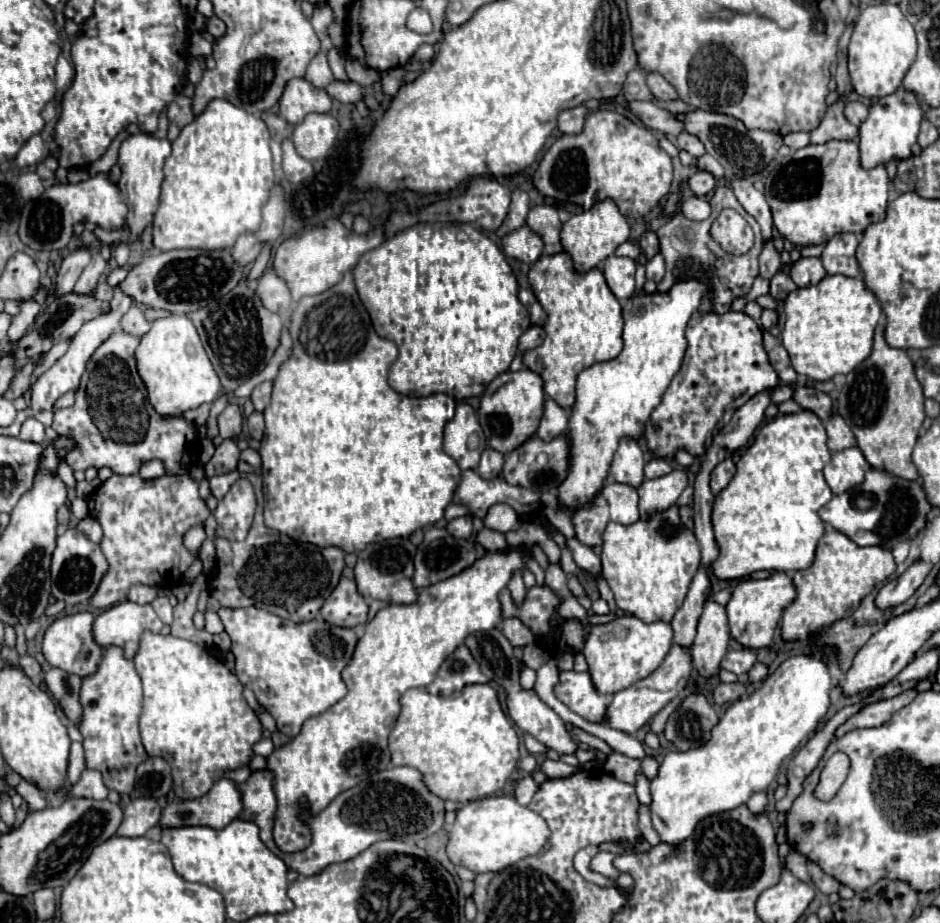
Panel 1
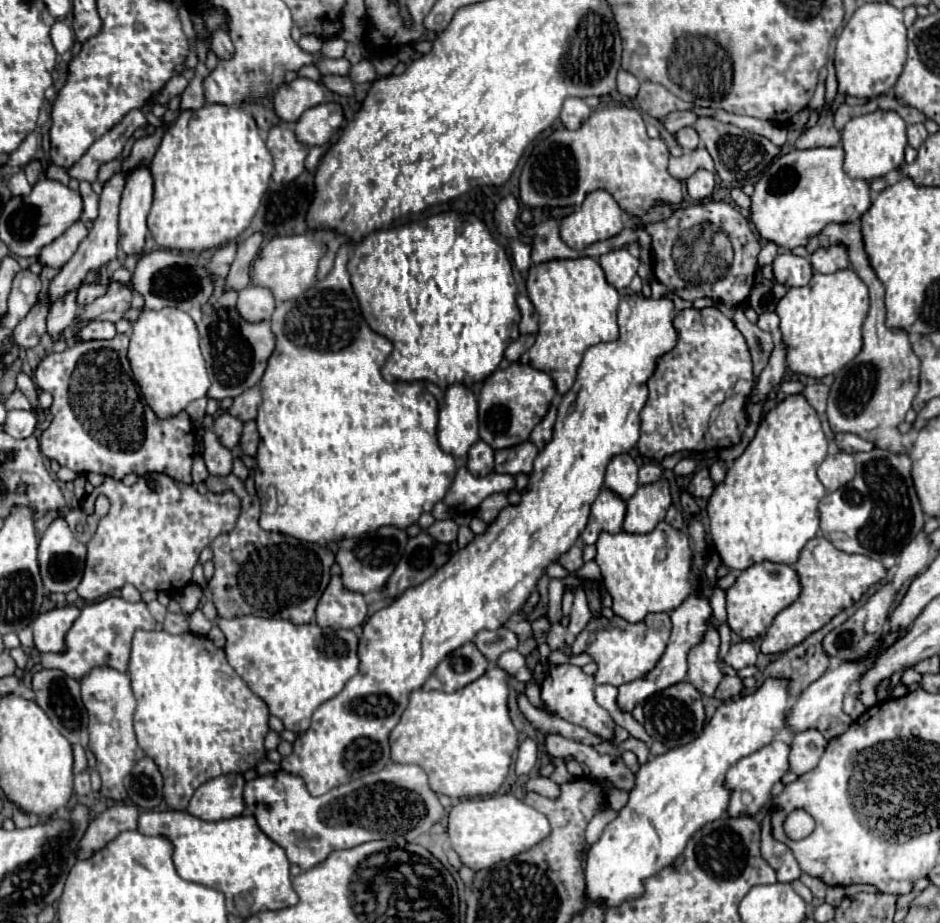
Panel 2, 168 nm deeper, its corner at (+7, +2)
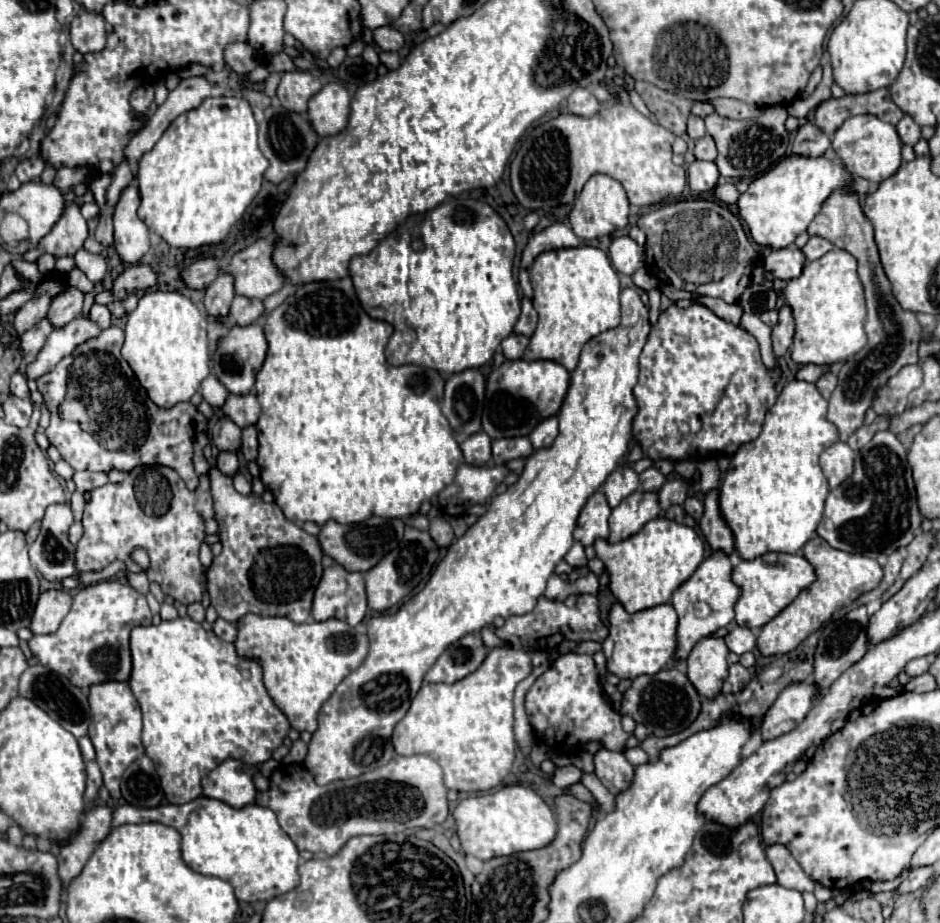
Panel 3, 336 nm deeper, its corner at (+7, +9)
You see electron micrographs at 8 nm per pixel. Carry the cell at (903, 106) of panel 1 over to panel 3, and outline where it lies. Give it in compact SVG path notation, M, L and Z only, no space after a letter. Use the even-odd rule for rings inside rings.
M851 116L843 122L843 126L833 134L831 146L835 154L841 158L843 166L849 170L849 174L865 178L869 182L883 182L885 178L893 176L897 168L901 166L901 140L893 124L883 122L875 116Z

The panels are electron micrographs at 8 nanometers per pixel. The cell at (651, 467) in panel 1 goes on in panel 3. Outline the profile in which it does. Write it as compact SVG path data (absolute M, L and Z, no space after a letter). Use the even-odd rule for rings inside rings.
M647 468L639 478L641 478L641 490L643 492L657 492L665 482L665 476L655 468Z

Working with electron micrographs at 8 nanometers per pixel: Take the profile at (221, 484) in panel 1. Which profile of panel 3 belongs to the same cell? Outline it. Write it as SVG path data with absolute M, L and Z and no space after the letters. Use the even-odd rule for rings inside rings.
M217 468L209 470L209 478L213 490L215 518L219 524L219 538L223 544L223 552L217 558L213 558L213 564L209 568L209 596L219 618L235 624L237 618L243 618L245 614L259 614L259 616L285 616L297 624L307 622L311 616L311 600L323 574L321 566L323 552L317 538L307 534L295 522L289 522L275 502L267 504L263 502L263 498L255 494L251 496L239 494L233 488L233 480L221 474Z

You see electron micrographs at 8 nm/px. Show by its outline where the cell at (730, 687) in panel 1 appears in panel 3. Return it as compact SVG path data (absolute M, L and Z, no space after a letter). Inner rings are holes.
M739 662L731 664L729 666L729 676L727 676L725 684L723 684L723 694L729 694L729 692L733 694L733 692L743 690L749 684L749 680L751 680L751 674L749 674L749 670L745 666L741 666Z

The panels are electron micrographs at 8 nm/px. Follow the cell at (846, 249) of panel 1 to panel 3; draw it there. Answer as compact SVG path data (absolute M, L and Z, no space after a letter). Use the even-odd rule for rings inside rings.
M811 236L809 242L801 250L803 250L803 254L805 254L807 260L817 260L823 254L827 254L831 248L833 248L833 244L829 240L825 240L821 236Z

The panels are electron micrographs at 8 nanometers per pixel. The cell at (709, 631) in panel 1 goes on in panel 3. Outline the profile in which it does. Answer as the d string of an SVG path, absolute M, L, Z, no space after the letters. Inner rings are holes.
M703 638L687 658L687 678L705 698L715 698L727 678L727 646L723 638Z

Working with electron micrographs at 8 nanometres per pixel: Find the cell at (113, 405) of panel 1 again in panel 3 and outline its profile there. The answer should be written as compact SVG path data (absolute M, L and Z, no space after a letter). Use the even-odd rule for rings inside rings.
M111 326L97 338L77 346L77 350L63 358L53 372L37 380L39 392L45 398L45 406L51 412L51 424L45 430L49 442L75 470L109 472L117 468L129 472L135 466L161 464L173 468L189 486L189 490L195 490L199 478L193 470L191 458L195 438L193 416L197 414L197 408L191 402L181 402L173 408L159 408L149 396L137 396L127 378L131 372L121 356L121 346L123 330L119 326Z

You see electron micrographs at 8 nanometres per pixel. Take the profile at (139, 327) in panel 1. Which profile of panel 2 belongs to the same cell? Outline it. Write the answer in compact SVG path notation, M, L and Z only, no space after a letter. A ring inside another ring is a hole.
M91 321L81 329L81 339L89 341L89 339L113 339L117 335L115 323L111 321Z

